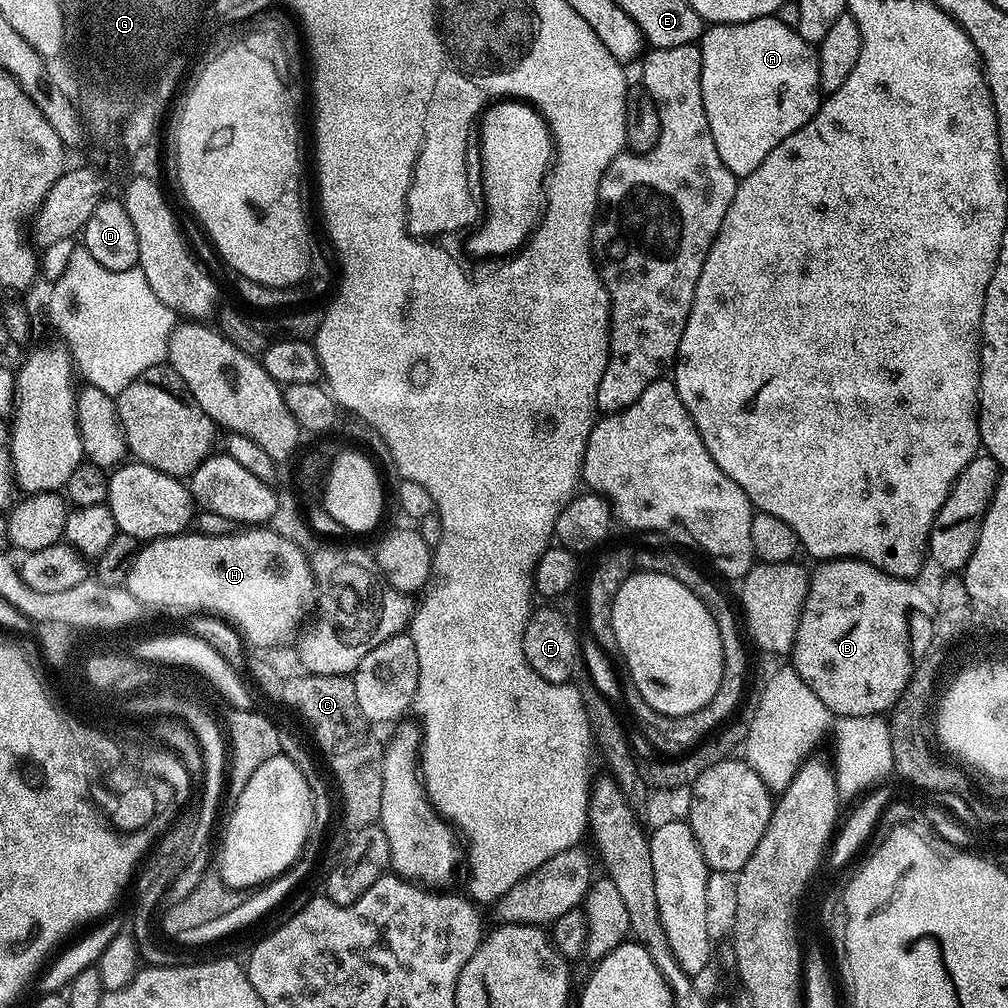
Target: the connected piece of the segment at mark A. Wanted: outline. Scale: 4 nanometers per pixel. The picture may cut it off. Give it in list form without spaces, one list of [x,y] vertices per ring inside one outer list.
[[[775,15],[741,24],[705,27],[698,47],[702,54],[702,106],[706,106],[706,122],[710,122],[710,134],[714,134],[718,158],[722,158],[724,165],[738,178],[749,176],[762,166],[762,158],[766,158],[782,138],[794,134],[794,130],[812,117],[814,109],[821,103],[817,49],[807,44],[795,28],[777,20]]]

